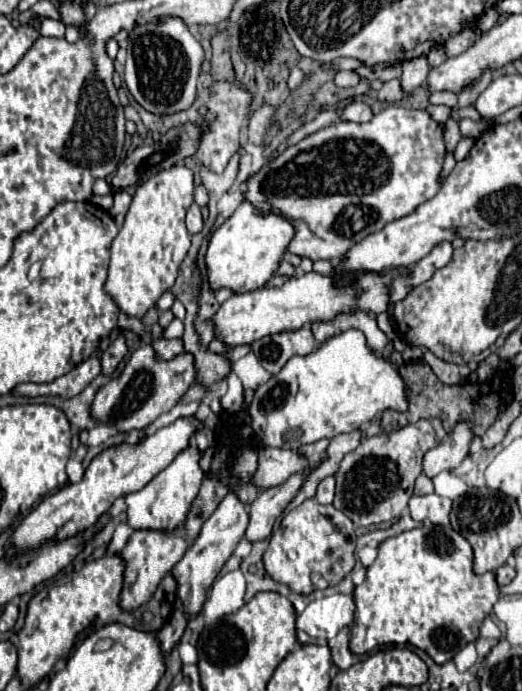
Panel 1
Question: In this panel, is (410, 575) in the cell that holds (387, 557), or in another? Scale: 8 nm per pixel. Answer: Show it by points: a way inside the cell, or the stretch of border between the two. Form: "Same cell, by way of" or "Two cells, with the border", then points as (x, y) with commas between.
Same cell, by way of (396, 570)

